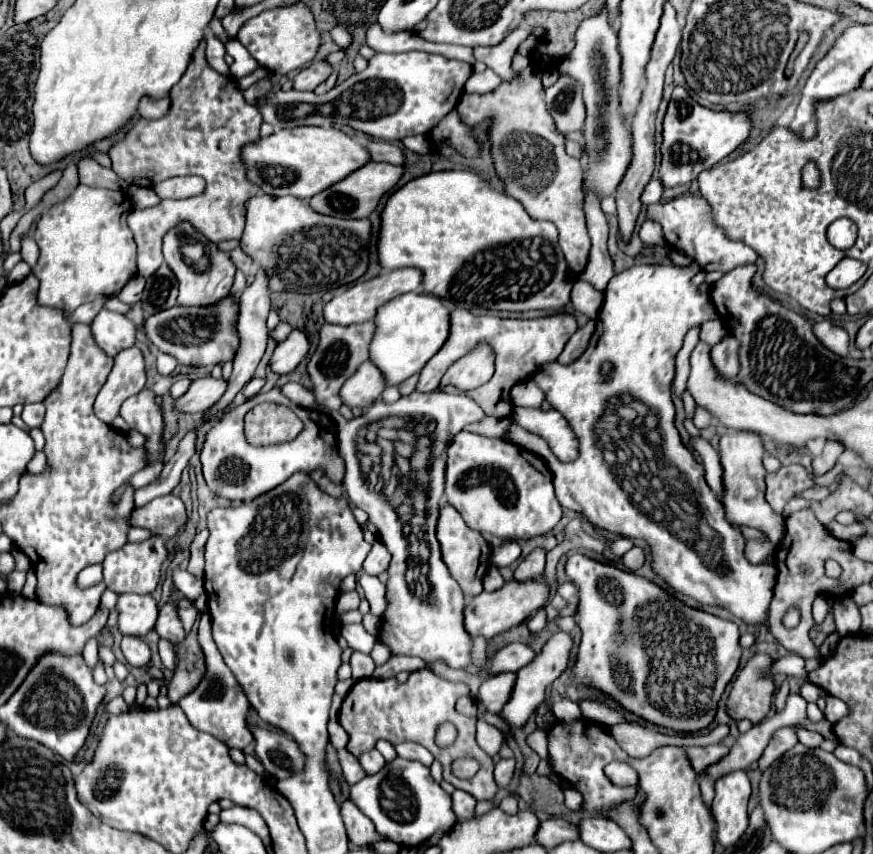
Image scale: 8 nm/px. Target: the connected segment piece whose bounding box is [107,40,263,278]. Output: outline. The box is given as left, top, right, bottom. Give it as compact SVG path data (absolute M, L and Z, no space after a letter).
M205 40L195 48L183 78L171 88L169 98L171 106L163 118L139 118L107 152L113 172L127 184L153 186L161 180L185 174L195 174L205 180L205 192L199 196L165 200L143 212L129 214L127 222L137 244L137 272L145 278L163 264L163 236L175 228L175 224L189 222L211 242L241 238L245 228L245 200L259 192L259 186L245 178L239 152L243 144L259 138L263 118L255 106L243 100L233 76L223 76L207 66Z

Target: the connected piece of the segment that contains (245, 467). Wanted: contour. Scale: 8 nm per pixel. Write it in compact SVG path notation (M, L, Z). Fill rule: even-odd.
M273 388L271 392L257 394L249 400L245 400L241 406L229 410L221 420L217 420L205 438L205 444L201 450L201 464L203 464L203 476L205 476L207 486L217 496L227 498L227 500L239 500L239 502L255 500L257 496L261 496L261 494L277 488L285 480L289 480L295 472L309 474L309 472L321 468L323 474L327 474L333 484L341 484L343 476L345 476L343 458L337 452L337 436L335 436L333 420L327 414L317 412L313 408L295 406L291 400L287 400L279 392L279 388ZM259 402L277 402L277 404L289 406L305 422L303 432L295 440L285 442L285 444L265 446L265 448L249 446L245 442L245 434L243 434L243 416L247 410L251 410Z

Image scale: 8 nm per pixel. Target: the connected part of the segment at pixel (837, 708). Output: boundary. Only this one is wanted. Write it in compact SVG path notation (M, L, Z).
M829 696L829 698L827 698L825 718L827 718L831 724L835 724L837 720L841 720L847 712L849 712L849 710L847 710L847 706L845 706L839 698L833 698L833 696Z

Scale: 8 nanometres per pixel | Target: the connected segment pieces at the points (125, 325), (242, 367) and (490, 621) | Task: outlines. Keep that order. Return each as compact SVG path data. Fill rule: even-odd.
M103 308L99 316L91 322L91 334L95 336L95 344L107 352L107 356L115 356L121 350L135 344L135 326L117 312L109 312Z
M263 270L257 272L255 280L251 286L245 288L243 296L241 296L241 302L239 302L239 320L237 320L237 330L239 330L239 338L241 338L241 346L239 346L239 352L235 354L233 358L233 372L231 372L231 378L227 380L227 392L219 398L219 404L211 406L209 408L209 416L205 416L203 420L213 420L217 418L219 412L223 412L235 398L235 394L253 378L253 372L265 352L265 346L267 346L267 338L269 338L269 330L265 326L265 320L267 320L267 314L269 314L271 306L269 306L269 292L267 292L267 276Z
M511 580L511 582L505 582L505 586L495 592L481 592L463 610L463 624L467 628L467 634L471 638L483 636L485 640L491 640L493 636L523 624L537 608L541 608L545 604L547 592L549 592L549 588L547 588L545 580L531 580L531 582Z

